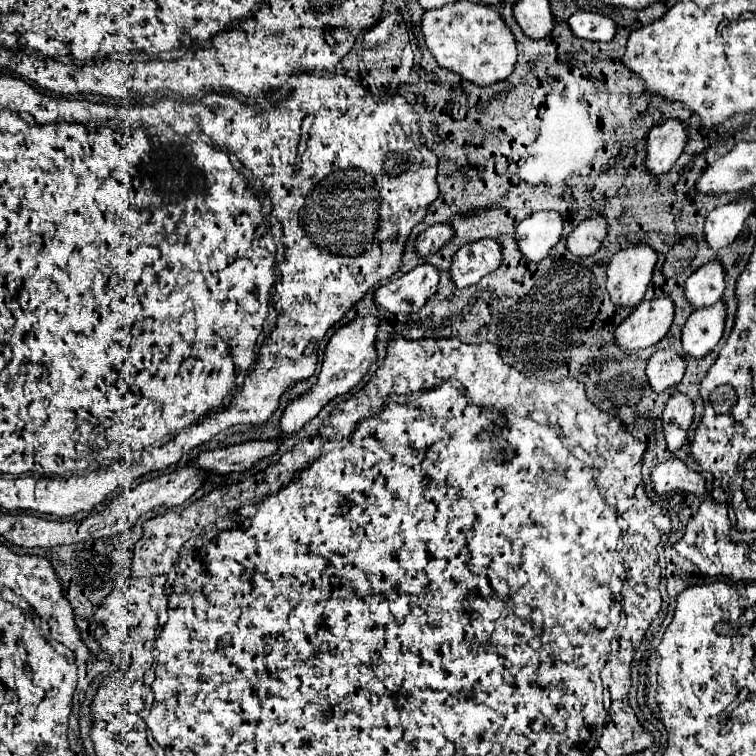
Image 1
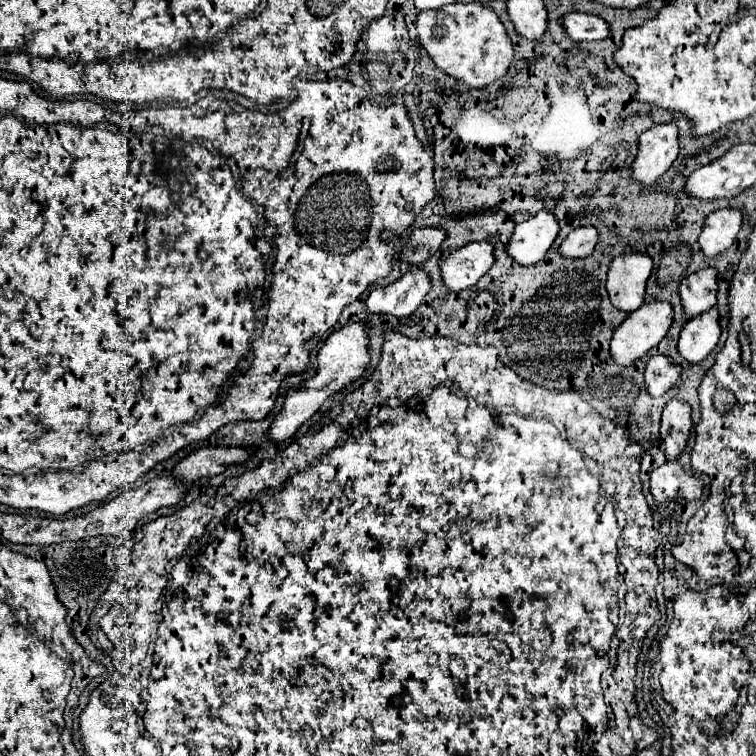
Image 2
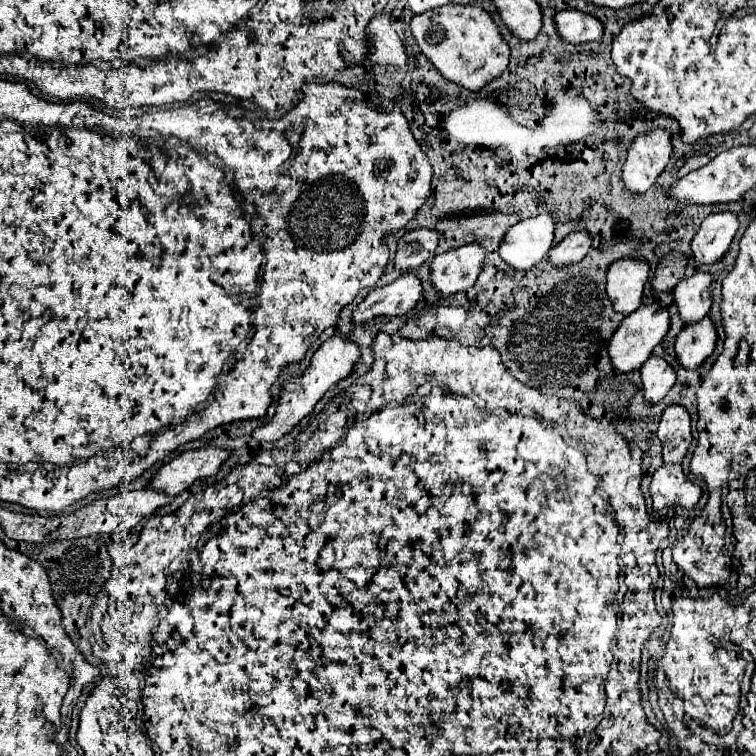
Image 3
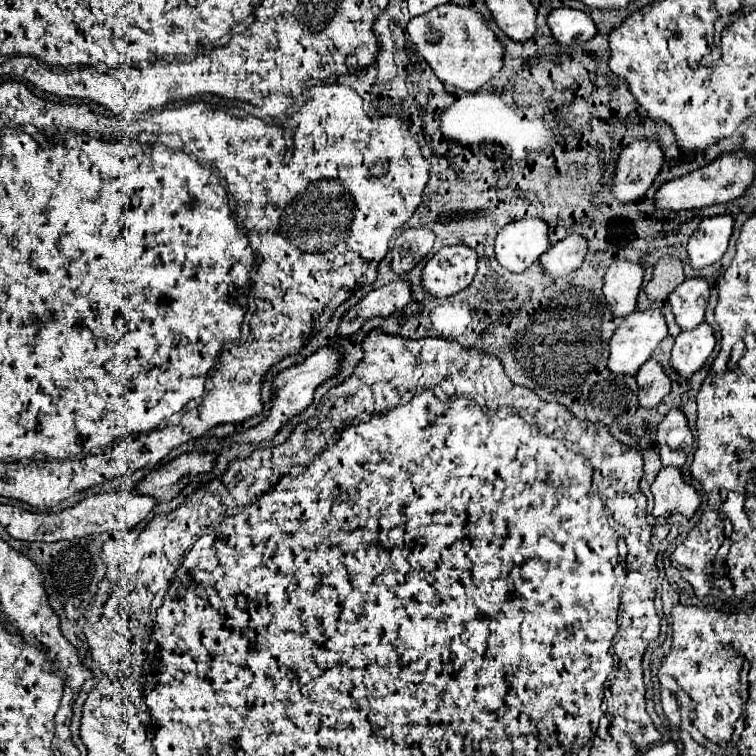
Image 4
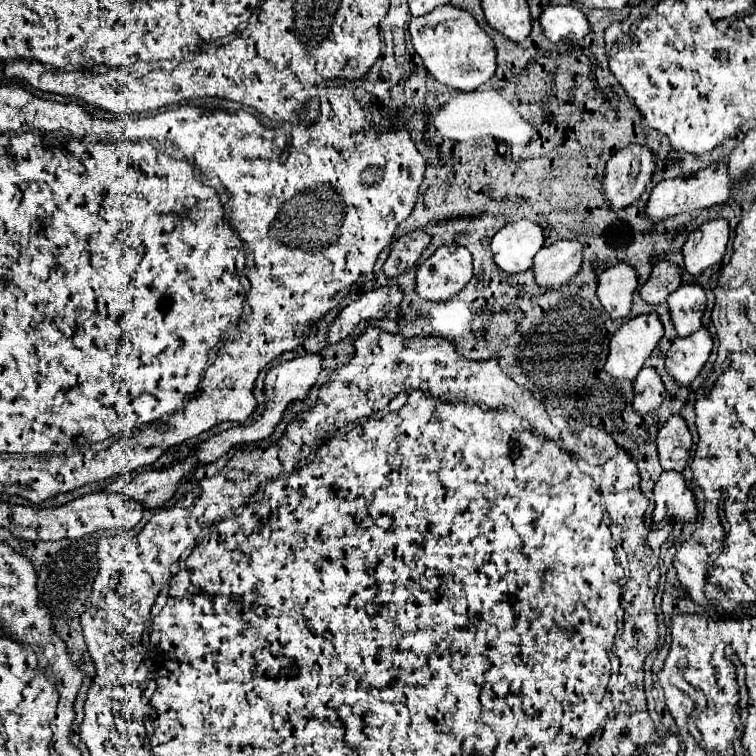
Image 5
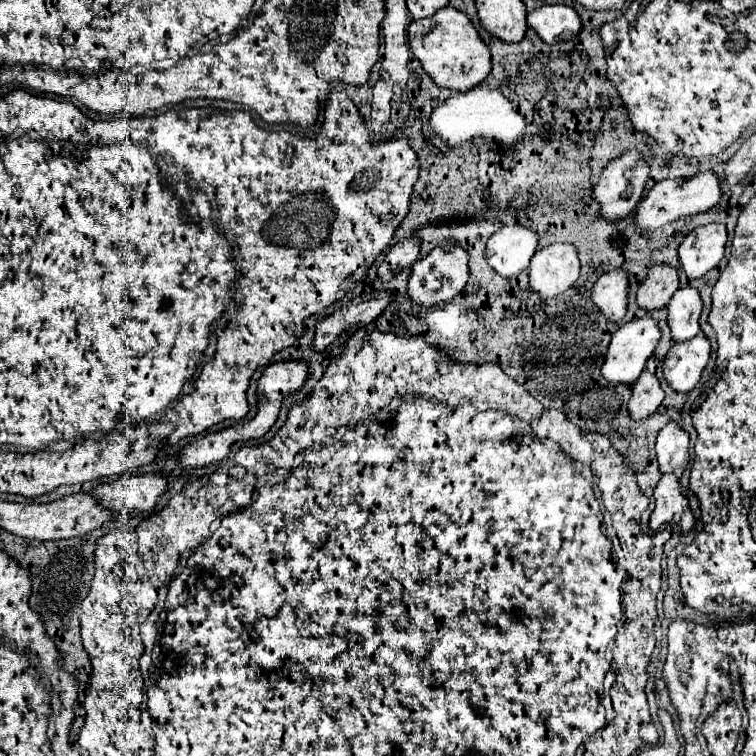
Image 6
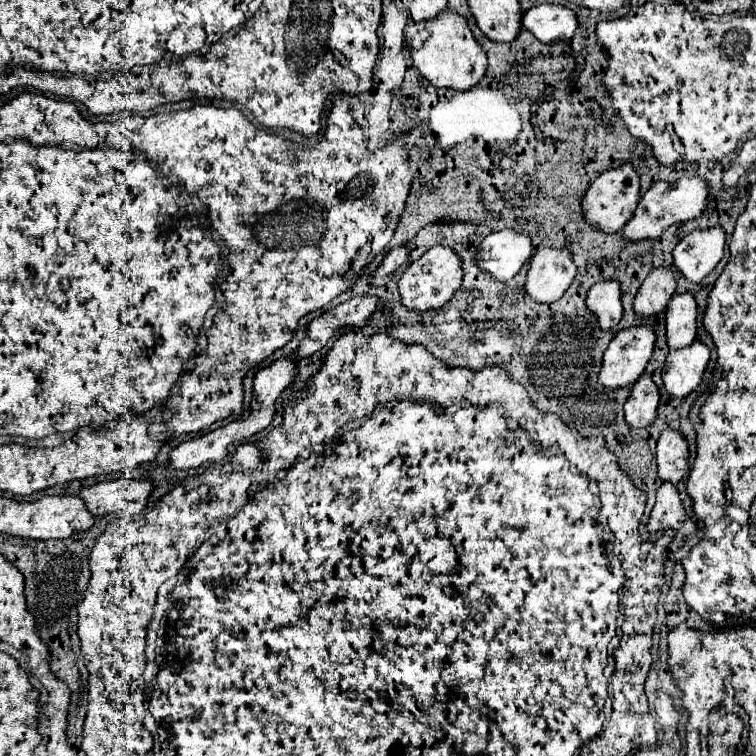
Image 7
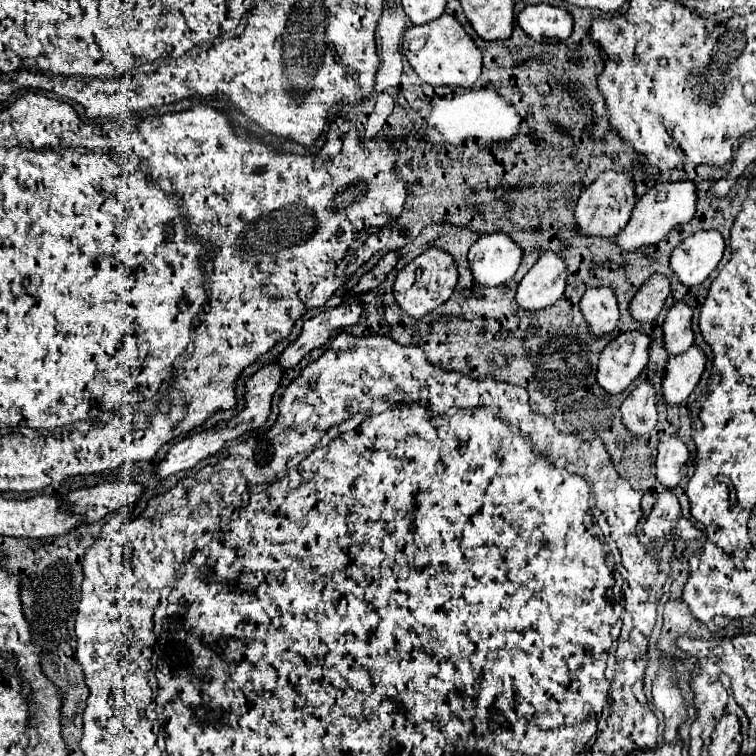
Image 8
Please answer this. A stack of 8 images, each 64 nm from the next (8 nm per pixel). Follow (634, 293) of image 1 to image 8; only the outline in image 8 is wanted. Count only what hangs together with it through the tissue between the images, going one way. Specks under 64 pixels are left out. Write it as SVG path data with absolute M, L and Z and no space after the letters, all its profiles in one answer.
M592 288L580 300L580 312L594 338L610 334L618 322L618 302L612 290Z

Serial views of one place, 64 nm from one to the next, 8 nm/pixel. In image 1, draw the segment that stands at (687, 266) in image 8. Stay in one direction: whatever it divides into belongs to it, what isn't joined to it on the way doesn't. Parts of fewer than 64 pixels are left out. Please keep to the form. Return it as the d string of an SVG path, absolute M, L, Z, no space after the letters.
M748 196L740 198L738 202L718 206L712 210L706 218L704 226L704 240L710 250L718 252L734 242L734 238L740 234L744 220L752 212L752 200Z

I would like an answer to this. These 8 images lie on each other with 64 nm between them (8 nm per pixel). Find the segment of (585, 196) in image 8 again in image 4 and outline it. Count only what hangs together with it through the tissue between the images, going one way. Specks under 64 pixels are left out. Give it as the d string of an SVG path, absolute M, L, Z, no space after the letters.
M656 138L632 140L626 148L622 148L612 176L612 196L620 204L636 202L646 194L652 186L660 166L662 166L662 150Z

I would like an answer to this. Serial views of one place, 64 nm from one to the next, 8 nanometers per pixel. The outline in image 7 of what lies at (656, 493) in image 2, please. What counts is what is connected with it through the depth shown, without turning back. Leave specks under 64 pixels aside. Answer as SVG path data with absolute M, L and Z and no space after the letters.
M664 482L656 494L656 504L652 508L652 514L646 522L646 530L652 536L692 536L698 532L694 520L686 514L678 488Z

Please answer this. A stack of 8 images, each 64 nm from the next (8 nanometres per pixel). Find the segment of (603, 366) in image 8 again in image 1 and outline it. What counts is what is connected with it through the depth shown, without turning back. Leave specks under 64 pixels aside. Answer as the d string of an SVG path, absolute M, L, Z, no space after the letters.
M670 298L644 300L616 328L614 340L622 352L638 352L660 342L674 320L674 304Z

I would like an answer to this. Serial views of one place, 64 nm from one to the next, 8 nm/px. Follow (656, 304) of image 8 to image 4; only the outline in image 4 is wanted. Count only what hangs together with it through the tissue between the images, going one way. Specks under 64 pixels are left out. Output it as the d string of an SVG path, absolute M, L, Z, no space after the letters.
M664 258L654 266L652 280L646 286L646 296L652 302L664 302L668 294L684 282L684 272L682 272L682 262L678 258Z

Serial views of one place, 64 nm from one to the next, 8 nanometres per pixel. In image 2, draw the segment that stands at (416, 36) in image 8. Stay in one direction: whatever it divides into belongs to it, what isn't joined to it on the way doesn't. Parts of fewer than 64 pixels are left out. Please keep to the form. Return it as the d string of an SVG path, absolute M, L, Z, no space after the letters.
M448 4L440 10L426 10L416 16L416 32L420 44L434 64L448 76L466 82L470 88L484 88L502 78L512 62L512 42L498 16L484 4Z

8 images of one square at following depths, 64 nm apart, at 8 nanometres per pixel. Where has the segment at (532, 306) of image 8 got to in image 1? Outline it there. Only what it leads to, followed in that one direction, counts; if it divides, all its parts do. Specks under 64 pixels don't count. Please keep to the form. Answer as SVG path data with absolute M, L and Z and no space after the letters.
M590 218L568 234L566 248L574 256L592 256L600 248L604 236L606 236L604 218Z

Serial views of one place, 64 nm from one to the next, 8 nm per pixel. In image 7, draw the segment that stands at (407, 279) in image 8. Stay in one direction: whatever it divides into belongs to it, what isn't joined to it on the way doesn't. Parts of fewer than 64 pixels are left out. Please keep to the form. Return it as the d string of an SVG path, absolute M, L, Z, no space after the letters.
M432 246L402 274L402 278L398 280L398 292L402 304L408 310L426 312L444 306L456 294L460 284L462 284L462 268L460 258L456 258L456 252L448 250L448 246Z

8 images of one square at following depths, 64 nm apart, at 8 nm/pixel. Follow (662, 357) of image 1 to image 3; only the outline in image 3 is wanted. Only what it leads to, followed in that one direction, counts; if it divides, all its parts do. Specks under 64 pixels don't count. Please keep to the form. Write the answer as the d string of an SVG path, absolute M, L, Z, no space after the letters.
M650 356L648 362L644 362L644 366L640 368L640 374L644 400L652 404L660 402L676 382L676 372L660 356Z

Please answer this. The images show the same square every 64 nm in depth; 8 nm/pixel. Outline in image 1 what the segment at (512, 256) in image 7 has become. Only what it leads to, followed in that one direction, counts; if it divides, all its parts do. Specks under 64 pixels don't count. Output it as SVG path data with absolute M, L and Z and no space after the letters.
M544 210L528 216L516 228L516 242L526 262L540 262L550 248L560 240L562 216L554 210Z

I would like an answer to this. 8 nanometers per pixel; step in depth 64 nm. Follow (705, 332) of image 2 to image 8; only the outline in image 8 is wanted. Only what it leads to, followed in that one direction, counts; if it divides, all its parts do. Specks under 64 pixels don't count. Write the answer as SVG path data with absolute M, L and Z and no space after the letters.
M692 346L682 356L672 356L666 364L666 374L662 380L664 402L670 406L682 404L698 384L704 372L704 364L706 358L696 346Z

